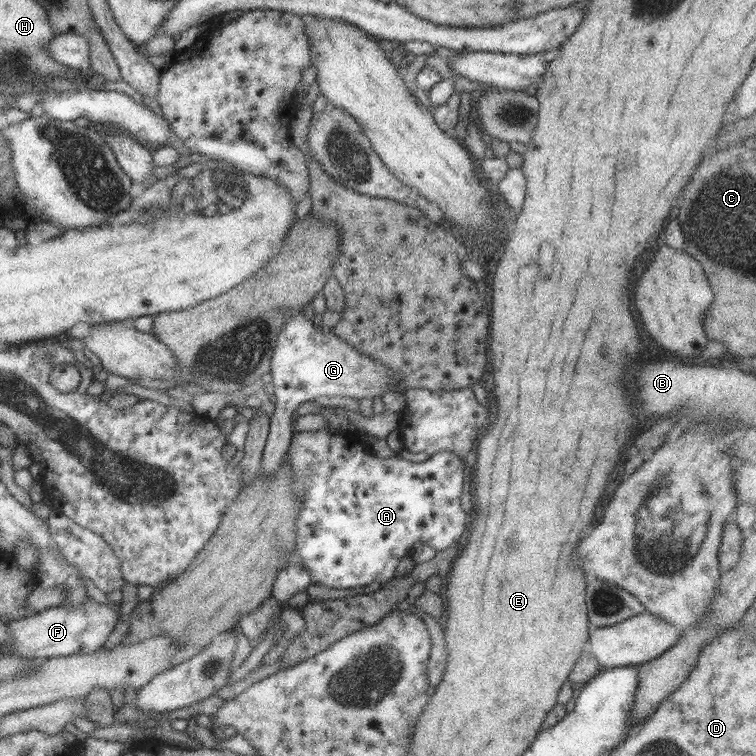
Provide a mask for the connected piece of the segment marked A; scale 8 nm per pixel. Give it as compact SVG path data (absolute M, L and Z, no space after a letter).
M324 428L315 431L294 432L293 436L291 436L287 454L290 456L294 476L301 481L300 486L303 487L303 498L301 498L303 508L295 516L295 551L303 560L304 569L310 574L313 582L317 584L337 589L355 589L355 586L364 587L366 584L371 584L371 582L384 584L397 575L395 566L403 556L410 554L413 543L417 540L429 545L435 551L439 551L454 544L453 542L456 542L459 536L463 534L463 520L465 520L466 514L461 510L461 491L464 488L465 478L464 464L457 456L451 455L450 452L440 452L440 454L435 454L424 462L407 462L401 456L393 456L382 460L371 454L367 445L356 435L343 437L341 434L331 434L327 428Z

